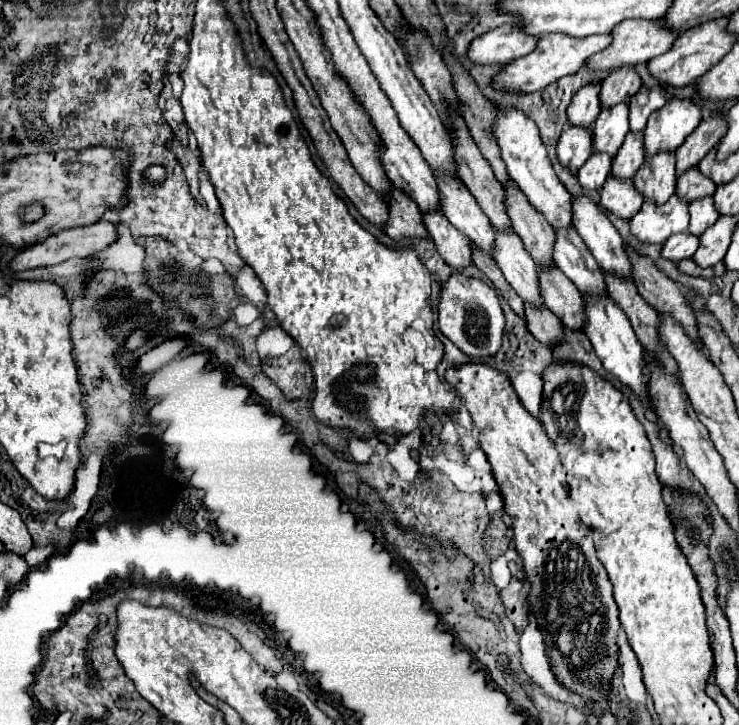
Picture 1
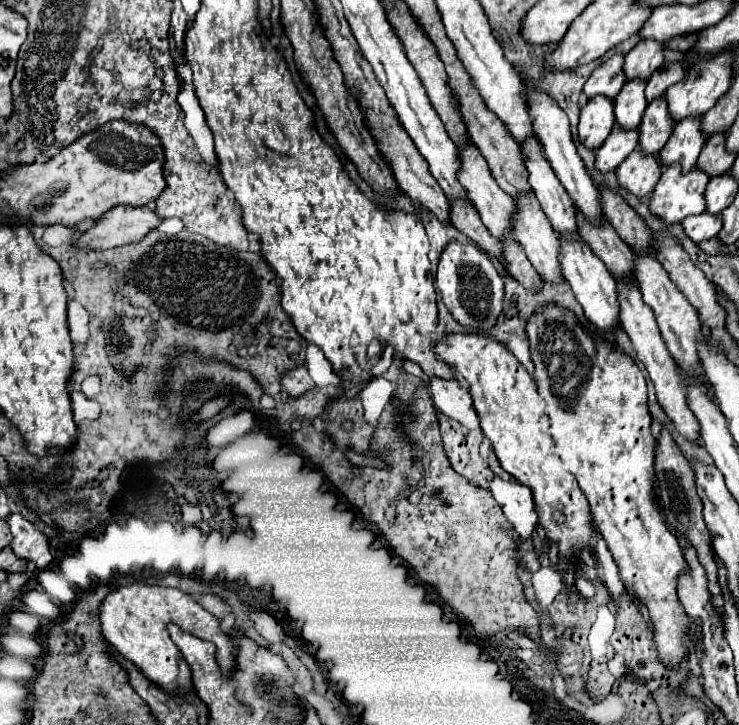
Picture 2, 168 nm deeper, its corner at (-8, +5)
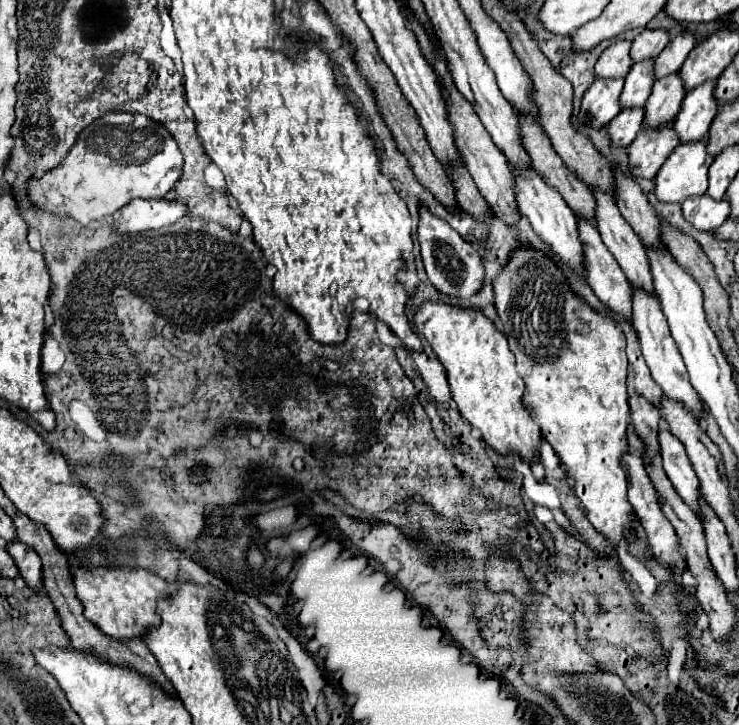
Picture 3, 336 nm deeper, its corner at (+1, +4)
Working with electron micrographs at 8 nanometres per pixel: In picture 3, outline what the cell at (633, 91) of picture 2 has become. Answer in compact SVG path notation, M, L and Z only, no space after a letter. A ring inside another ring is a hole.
M641 60L631 66L625 78L625 88L621 92L621 108L645 106L653 88L653 60Z

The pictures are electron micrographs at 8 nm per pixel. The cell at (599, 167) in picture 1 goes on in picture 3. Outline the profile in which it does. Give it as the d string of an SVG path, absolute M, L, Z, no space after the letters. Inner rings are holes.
M637 108L637 110L621 110L609 122L609 134L611 134L613 146L629 146L635 140L637 132L641 130L643 116L645 116L645 110L643 108Z

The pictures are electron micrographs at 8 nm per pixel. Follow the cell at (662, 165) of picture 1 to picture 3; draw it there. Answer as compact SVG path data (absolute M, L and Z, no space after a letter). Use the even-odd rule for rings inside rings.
M705 82L705 86L697 86L687 92L683 106L675 118L675 130L681 136L681 142L695 142L707 136L709 126L717 116L717 102L713 104L713 86L717 86L717 82Z

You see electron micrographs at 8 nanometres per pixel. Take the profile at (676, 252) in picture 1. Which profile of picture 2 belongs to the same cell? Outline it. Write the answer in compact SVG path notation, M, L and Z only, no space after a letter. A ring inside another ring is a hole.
M700 213L700 215L694 215L694 217L686 217L682 221L682 227L686 231L686 235L694 241L694 243L700 243L700 241L706 241L706 239L712 239L718 235L718 231L722 229L722 221L720 217L716 215L710 215L710 213Z

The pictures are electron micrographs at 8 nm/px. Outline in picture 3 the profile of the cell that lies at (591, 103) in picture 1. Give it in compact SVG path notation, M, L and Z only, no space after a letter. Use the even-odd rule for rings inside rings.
M617 40L613 42L597 60L595 64L595 74L599 78L625 78L631 70L631 42L627 40Z

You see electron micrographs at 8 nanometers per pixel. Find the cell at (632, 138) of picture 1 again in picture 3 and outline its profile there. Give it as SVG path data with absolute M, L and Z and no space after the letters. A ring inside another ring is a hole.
M681 74L659 78L645 104L645 126L661 126L679 114L687 90L681 90Z

